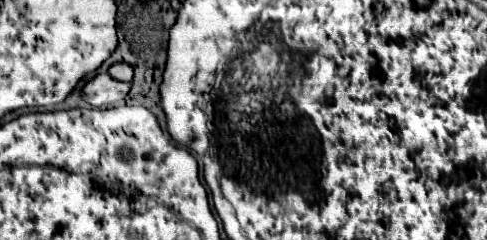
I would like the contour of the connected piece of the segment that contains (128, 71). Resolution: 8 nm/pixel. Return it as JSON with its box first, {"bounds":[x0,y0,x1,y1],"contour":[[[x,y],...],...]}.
{"bounds":[109,61,133,81],"contour":[[[121,61],[121,63],[115,63],[111,69],[109,69],[109,75],[119,79],[119,81],[131,81],[133,79],[133,65]]]}

